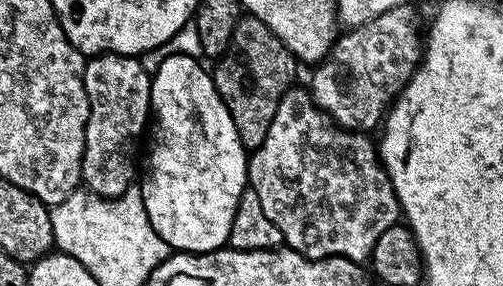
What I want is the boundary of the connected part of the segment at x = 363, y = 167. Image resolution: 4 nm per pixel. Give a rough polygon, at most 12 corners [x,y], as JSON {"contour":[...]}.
{"contour":[[286,92],[248,187],[309,259],[399,222],[369,134]]}

